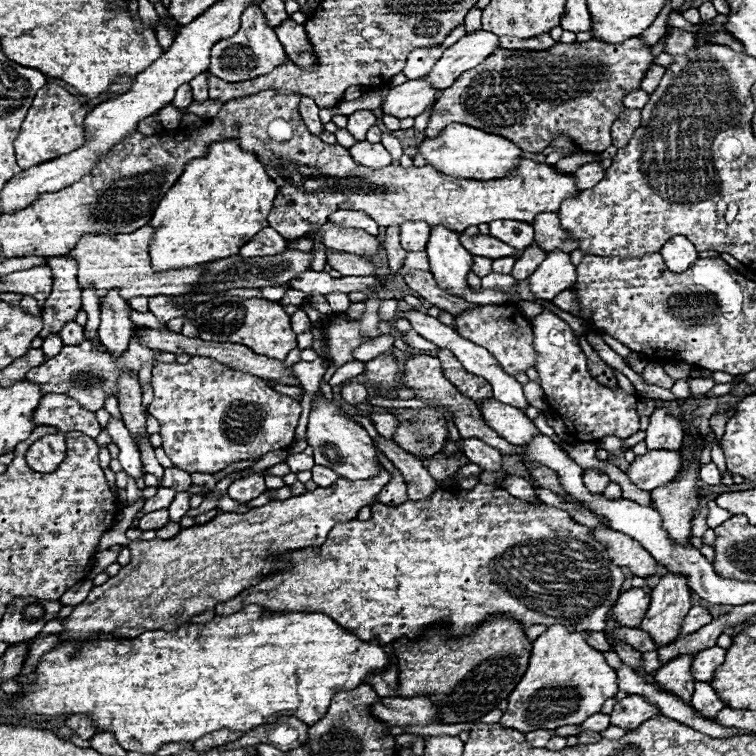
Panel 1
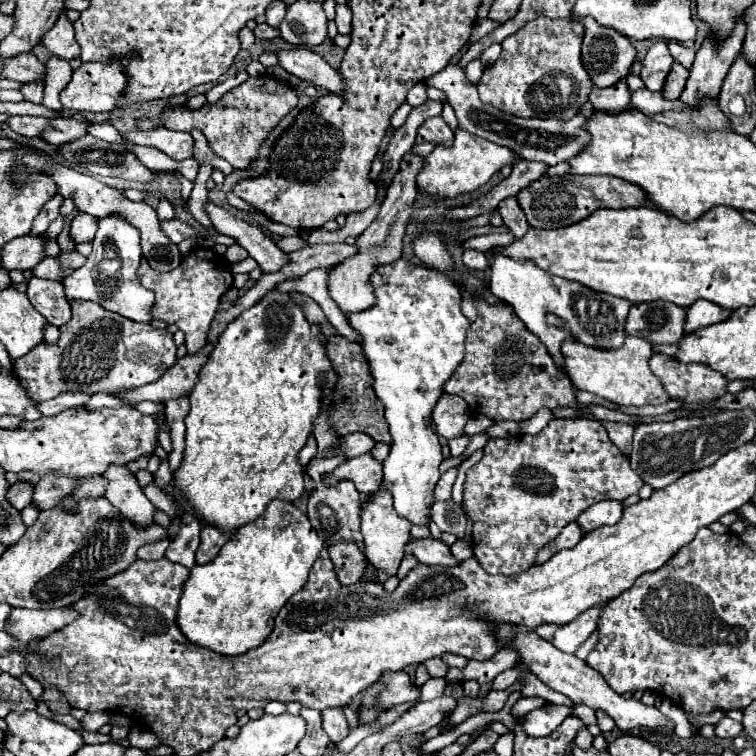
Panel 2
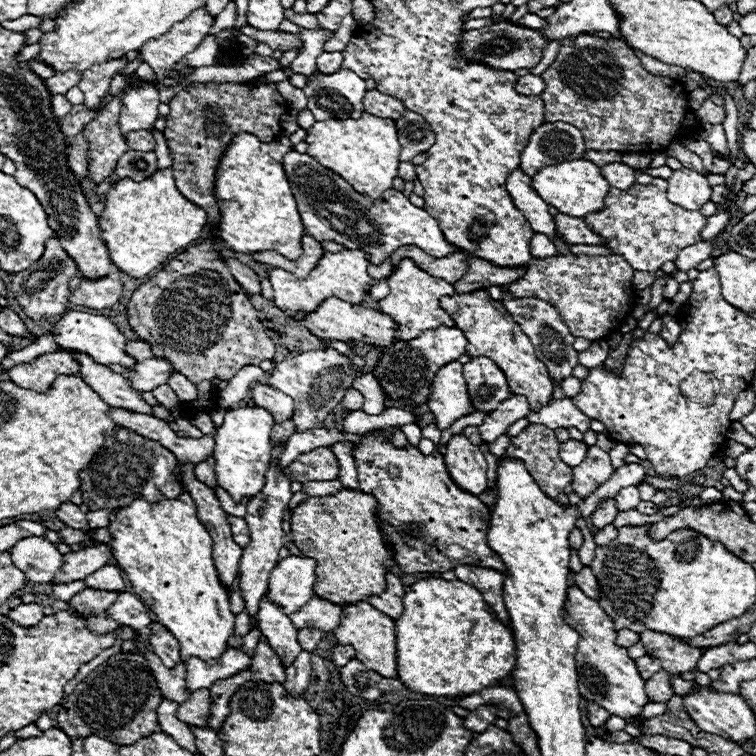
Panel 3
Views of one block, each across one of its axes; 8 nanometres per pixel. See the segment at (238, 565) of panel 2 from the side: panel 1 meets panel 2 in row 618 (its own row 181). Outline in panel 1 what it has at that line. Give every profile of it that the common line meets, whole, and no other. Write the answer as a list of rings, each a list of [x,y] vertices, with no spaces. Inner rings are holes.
[[[222,140],[208,148],[208,156],[194,158],[184,168],[178,182],[170,188],[170,192],[160,200],[150,226],[154,228],[154,236],[150,242],[150,260],[156,272],[166,272],[174,268],[190,268],[198,264],[208,264],[214,260],[230,258],[238,254],[238,250],[262,228],[268,226],[268,214],[272,210],[272,202],[276,198],[278,186],[266,174],[264,166],[250,152],[242,152],[236,140]]]

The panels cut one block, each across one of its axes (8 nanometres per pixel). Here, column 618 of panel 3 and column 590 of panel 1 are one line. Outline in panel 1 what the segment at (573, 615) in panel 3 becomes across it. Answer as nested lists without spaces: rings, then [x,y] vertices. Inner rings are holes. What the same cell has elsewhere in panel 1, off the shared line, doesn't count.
[[[554,624],[534,640],[528,670],[510,694],[510,704],[500,718],[500,724],[524,734],[532,730],[556,730],[568,724],[582,724],[586,718],[600,712],[602,704],[608,698],[614,698],[616,692],[616,672],[604,662],[602,652],[586,644],[586,632]]]

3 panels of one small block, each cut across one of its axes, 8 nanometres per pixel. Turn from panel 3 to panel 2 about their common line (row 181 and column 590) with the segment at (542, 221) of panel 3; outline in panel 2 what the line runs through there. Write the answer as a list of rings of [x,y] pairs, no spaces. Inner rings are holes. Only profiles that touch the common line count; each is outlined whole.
[[[602,500],[592,504],[582,516],[578,516],[578,524],[584,532],[596,530],[606,524],[616,524],[624,514],[624,504],[620,500]]]

